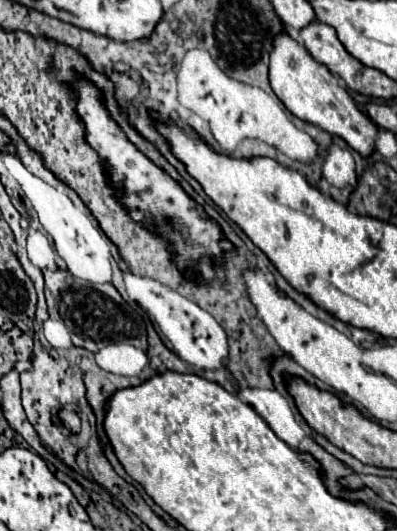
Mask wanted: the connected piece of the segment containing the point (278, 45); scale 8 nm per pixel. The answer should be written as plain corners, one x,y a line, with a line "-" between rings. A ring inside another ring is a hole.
286,31
274,35
270,51
270,85
276,97
298,119
318,125
324,131
342,137
362,157
374,151
374,139
378,135
378,127
368,119
364,111
358,109
354,99
348,95
344,87
336,83
330,71
322,63
314,61
314,57
310,57
310,53
304,47
300,47

